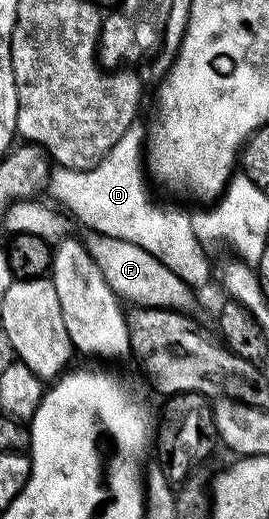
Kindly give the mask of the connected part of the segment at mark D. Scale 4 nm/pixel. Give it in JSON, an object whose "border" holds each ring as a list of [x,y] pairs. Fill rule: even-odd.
{"border":[[[135,121],[128,130],[124,132],[123,138],[112,146],[112,150],[105,157],[86,171],[68,170],[64,166],[55,167],[51,171],[48,181],[48,192],[63,205],[65,211],[70,210],[71,214],[78,218],[87,231],[96,231],[106,237],[123,238],[126,242],[132,242],[144,248],[147,252],[157,258],[158,261],[168,266],[177,277],[189,285],[195,293],[208,289],[214,284],[214,272],[211,268],[207,249],[201,244],[192,232],[190,215],[187,211],[180,212],[174,208],[162,208],[152,202],[146,188],[146,170],[144,167],[144,147],[147,129],[141,125],[141,121]]]}

